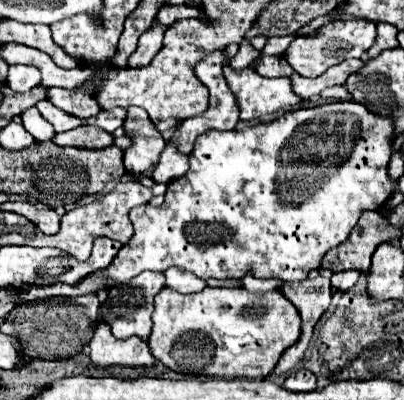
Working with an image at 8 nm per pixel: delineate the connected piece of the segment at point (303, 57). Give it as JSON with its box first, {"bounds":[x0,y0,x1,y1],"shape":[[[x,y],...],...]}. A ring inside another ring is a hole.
{"bounds":[284,20,376,78],"shape":[[[336,20],[318,28],[312,36],[294,38],[284,52],[284,58],[298,74],[314,78],[346,58],[362,58],[362,54],[374,44],[374,38],[376,38],[376,24],[370,20]]]}

